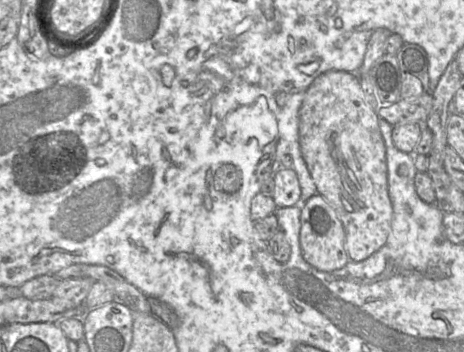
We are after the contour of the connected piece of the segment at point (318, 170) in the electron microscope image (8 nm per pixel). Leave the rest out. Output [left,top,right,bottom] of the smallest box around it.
[299,71,393,261]

